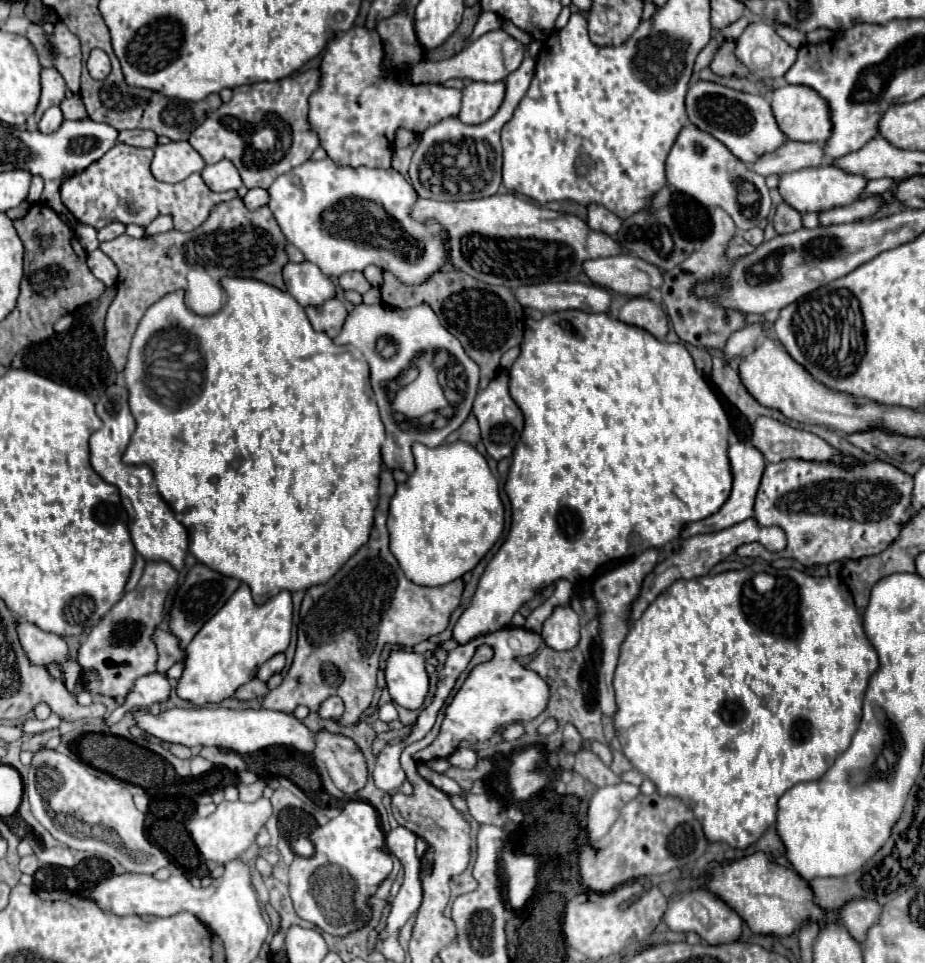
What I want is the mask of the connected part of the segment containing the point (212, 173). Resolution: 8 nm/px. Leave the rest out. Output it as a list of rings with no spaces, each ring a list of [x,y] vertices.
[[[219,161],[215,165],[207,165],[201,171],[201,177],[211,191],[229,191],[229,189],[237,191],[243,185],[239,171],[229,161]]]

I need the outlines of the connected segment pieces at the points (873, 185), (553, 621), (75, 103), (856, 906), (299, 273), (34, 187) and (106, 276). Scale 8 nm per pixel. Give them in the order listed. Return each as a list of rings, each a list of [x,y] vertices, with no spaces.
[[[881,178],[876,180],[869,180],[867,187],[865,188],[865,193],[863,193],[863,197],[867,197],[867,195],[873,195],[873,193],[885,193],[891,185],[893,185],[895,181],[891,178]]]
[[[565,605],[557,607],[543,625],[543,641],[555,651],[569,651],[579,643],[579,617]]]
[[[73,95],[71,99],[63,99],[59,107],[61,107],[65,119],[85,119],[87,117],[85,105],[81,103],[81,97],[79,95]]]
[[[855,899],[853,903],[847,903],[845,909],[839,913],[841,923],[857,941],[865,939],[865,931],[873,923],[877,923],[879,915],[881,915],[881,905],[869,899]]]
[[[287,263],[283,269],[283,279],[287,291],[303,307],[321,307],[321,303],[335,297],[335,285],[315,263]]]
[[[35,175],[33,181],[31,181],[31,189],[29,189],[27,201],[29,203],[37,203],[39,197],[41,197],[41,191],[43,191],[43,179],[41,179],[41,175]]]
[[[95,249],[93,253],[89,253],[87,263],[89,263],[89,269],[93,271],[93,275],[95,275],[97,279],[101,279],[107,287],[115,285],[119,271],[117,271],[115,263],[113,263],[101,249]]]

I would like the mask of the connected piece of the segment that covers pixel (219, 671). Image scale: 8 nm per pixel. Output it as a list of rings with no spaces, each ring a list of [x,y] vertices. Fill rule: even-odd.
[[[241,583],[239,589],[229,597],[229,603],[201,627],[185,649],[185,671],[179,679],[177,695],[191,701],[193,705],[219,703],[229,699],[239,685],[255,679],[257,669],[277,653],[283,653],[289,647],[291,635],[291,593],[281,591],[263,605],[257,605],[251,597],[247,583]]]

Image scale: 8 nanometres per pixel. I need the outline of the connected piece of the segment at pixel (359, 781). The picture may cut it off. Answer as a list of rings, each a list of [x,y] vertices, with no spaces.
[[[317,731],[313,733],[315,751],[313,757],[323,761],[333,783],[345,791],[355,793],[367,783],[367,763],[351,737]]]

